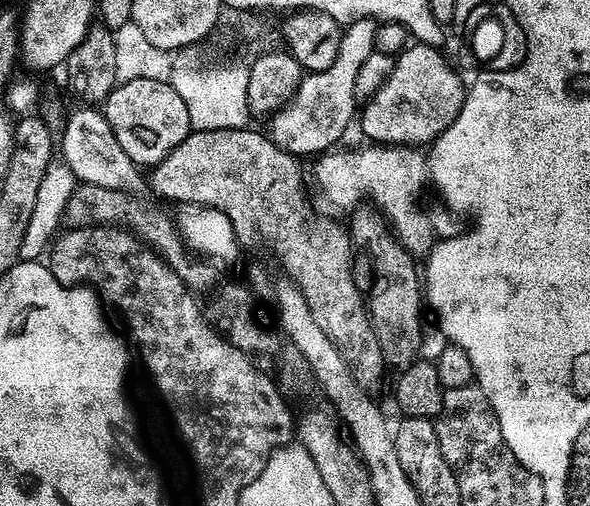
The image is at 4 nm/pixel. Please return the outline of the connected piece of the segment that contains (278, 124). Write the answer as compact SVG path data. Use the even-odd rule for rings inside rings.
M372 18L355 19L344 30L340 41L340 50L337 59L327 70L309 72L305 74L302 81L291 99L289 105L285 106L271 118L271 127L268 128L271 139L278 147L283 148L290 155L303 157L302 155L323 154L331 150L344 135L353 117L355 120L358 109L358 100L355 97L355 85L357 70L360 69L365 58L374 51L375 33L378 31L377 20Z

